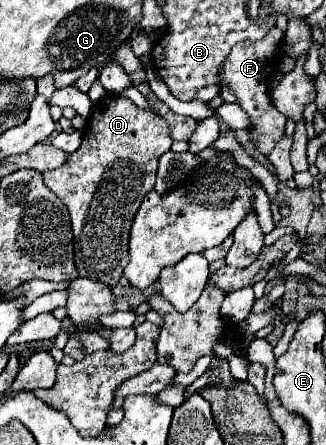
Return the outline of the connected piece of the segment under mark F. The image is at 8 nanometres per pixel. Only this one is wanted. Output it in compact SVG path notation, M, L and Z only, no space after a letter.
M271 29L271 35L267 39L261 39L261 43L241 43L239 47L233 47L227 63L223 65L223 75L219 75L219 83L227 85L237 95L237 105L241 105L253 119L253 127L249 129L255 149L261 155L269 155L273 147L279 143L279 139L285 135L285 115L279 113L271 99L269 99L269 81L279 71L279 45L283 39L281 29Z

